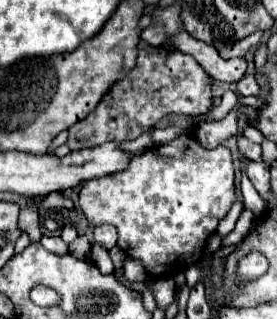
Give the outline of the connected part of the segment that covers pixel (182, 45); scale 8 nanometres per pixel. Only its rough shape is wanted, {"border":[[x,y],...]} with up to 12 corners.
{"border":[[186,31],[172,35],[182,53],[192,55],[212,79],[238,83],[246,59],[226,61],[214,47]]}

